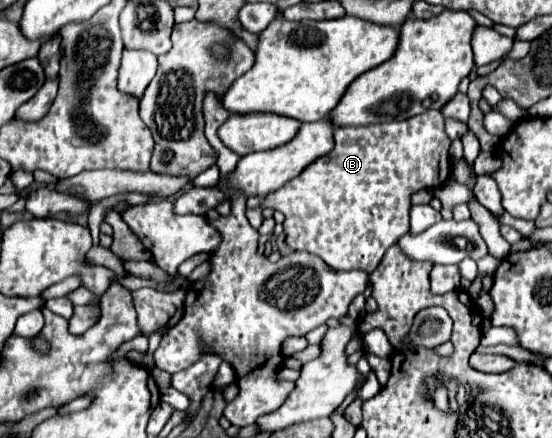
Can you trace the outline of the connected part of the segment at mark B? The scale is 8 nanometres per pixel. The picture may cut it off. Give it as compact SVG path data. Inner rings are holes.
M428 111L404 121L378 123L366 127L346 125L334 131L334 141L336 147L326 157L314 161L296 179L288 181L278 191L262 197L256 209L246 211L246 217L250 225L258 229L259 220L255 213L262 213L264 209L282 211L286 217L286 245L290 249L318 255L332 269L360 269L372 273L378 267L378 261L382 261L386 249L396 243L396 237L410 229L410 195L420 189L434 189L448 179L450 139L444 133L444 117L440 111Z

